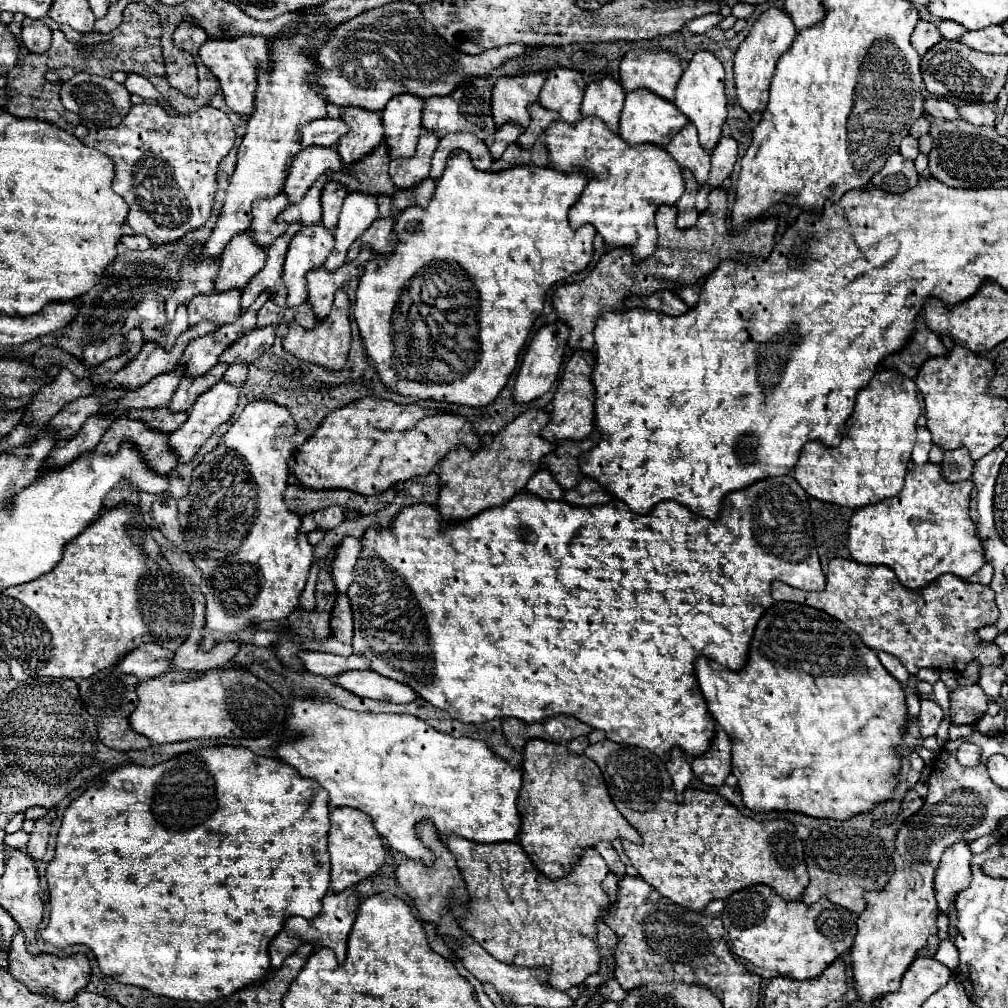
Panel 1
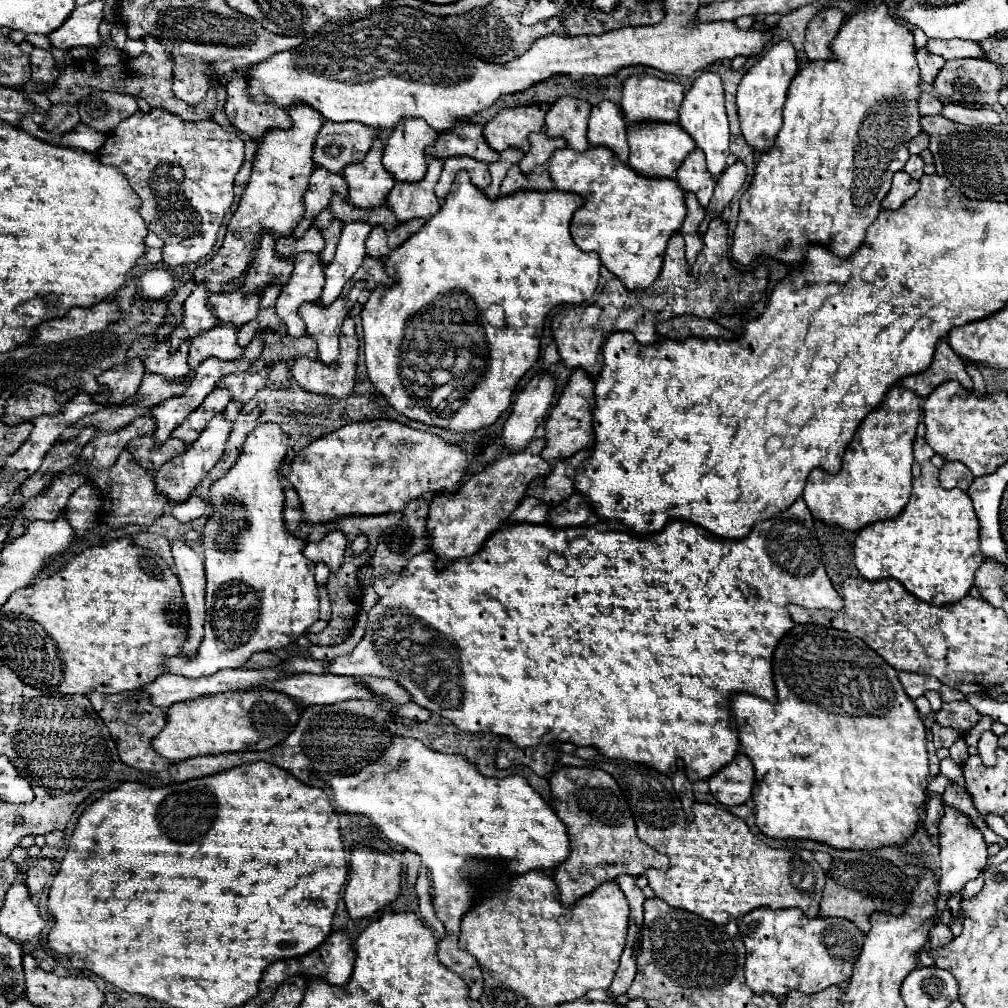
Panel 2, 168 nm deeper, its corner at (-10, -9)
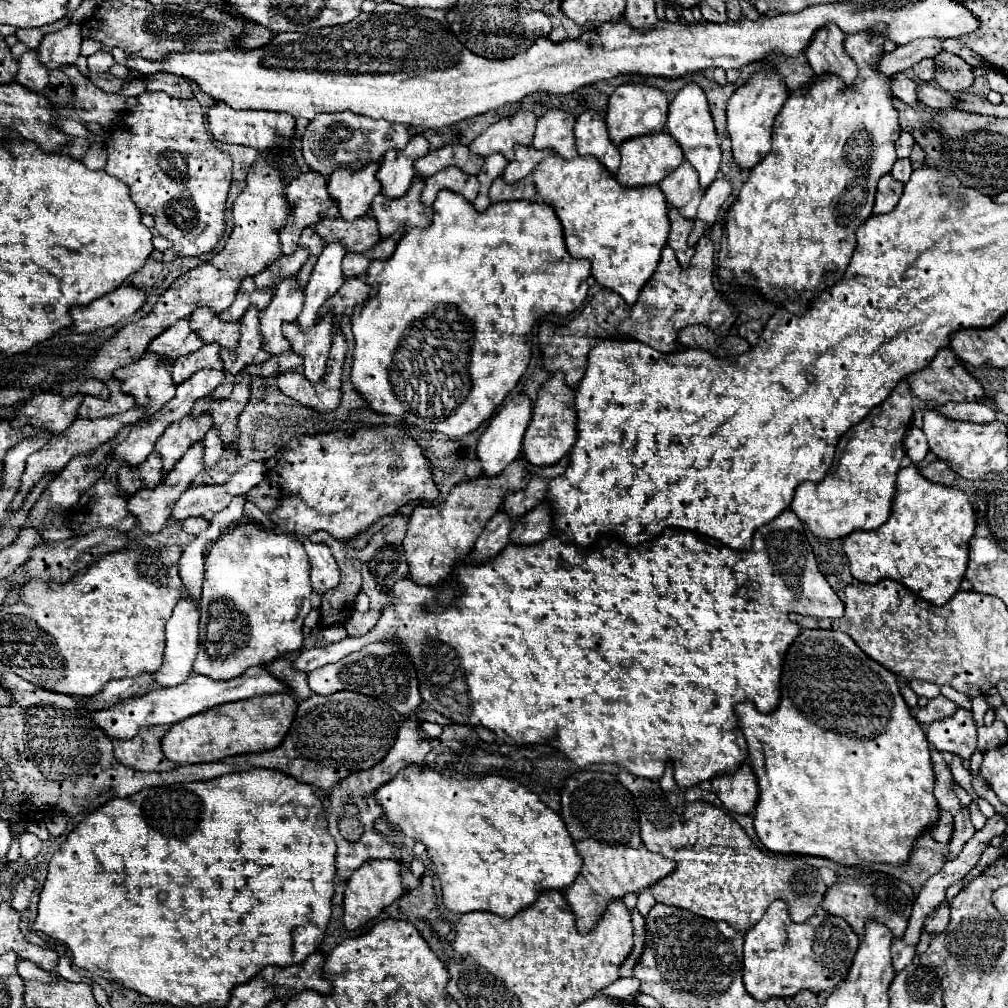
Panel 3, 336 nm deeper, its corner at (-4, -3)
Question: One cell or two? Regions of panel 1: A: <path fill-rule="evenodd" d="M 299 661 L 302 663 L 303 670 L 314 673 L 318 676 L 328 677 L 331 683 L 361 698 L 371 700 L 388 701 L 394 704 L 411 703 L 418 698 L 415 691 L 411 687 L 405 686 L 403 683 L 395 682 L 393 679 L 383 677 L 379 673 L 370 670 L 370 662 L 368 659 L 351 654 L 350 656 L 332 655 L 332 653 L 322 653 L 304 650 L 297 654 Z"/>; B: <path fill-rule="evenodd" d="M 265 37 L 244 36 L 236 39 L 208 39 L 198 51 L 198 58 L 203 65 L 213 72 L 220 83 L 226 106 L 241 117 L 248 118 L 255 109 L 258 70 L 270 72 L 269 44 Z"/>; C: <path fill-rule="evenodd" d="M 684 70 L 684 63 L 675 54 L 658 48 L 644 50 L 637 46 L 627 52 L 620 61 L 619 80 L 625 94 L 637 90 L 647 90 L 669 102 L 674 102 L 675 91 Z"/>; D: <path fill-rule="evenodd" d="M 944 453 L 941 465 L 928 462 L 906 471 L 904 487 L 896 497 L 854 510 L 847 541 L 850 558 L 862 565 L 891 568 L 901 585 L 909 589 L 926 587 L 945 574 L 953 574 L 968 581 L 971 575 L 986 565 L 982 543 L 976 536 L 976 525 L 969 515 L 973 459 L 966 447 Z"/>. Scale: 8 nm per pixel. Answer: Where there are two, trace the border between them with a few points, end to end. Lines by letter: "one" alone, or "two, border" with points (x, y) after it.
A: two, border (369, 668), (345, 670), (329, 678)
B: one
C: one
D: two, border (940, 465), (941, 475), (949, 482), (969, 480)

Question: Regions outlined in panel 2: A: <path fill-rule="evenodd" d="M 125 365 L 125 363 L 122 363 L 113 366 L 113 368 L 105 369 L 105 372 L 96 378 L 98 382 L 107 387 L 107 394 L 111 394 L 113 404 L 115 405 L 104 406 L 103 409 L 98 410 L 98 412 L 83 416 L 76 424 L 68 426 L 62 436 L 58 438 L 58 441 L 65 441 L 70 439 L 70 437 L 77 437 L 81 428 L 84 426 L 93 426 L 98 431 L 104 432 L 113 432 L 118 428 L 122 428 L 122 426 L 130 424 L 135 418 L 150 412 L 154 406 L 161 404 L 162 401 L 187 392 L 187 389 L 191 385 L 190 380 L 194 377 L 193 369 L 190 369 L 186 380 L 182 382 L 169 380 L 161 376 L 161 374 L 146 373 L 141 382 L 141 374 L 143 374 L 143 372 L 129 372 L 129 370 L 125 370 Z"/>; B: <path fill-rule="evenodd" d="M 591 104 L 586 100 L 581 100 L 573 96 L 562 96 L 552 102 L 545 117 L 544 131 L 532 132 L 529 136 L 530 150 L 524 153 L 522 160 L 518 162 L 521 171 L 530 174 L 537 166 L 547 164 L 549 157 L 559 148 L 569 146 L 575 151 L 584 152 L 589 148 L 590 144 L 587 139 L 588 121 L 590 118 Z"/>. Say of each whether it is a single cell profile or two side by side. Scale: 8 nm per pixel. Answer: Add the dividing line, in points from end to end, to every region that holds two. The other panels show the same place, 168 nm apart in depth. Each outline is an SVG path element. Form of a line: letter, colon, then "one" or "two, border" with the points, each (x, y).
A: two, border (141, 382), (132, 396), (115, 404)
B: two, border (545, 129), (551, 136), (560, 136), (568, 145)

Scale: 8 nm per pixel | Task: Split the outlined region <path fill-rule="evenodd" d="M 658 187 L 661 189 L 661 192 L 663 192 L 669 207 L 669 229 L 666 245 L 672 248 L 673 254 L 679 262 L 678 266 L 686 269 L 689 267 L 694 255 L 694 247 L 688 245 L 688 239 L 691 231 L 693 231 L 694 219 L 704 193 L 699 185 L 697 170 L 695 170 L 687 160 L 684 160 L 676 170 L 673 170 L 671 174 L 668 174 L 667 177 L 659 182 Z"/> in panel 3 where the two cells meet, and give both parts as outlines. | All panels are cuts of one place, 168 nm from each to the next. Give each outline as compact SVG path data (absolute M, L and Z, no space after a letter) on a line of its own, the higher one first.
M687 160L668 174L658 187L669 208L675 208L683 218L695 219L704 191L701 190L698 173Z
M675 208L668 209L668 237L666 245L672 248L679 265L686 269L689 267L694 255L694 247L688 245L688 239L693 231L694 220L683 218Z

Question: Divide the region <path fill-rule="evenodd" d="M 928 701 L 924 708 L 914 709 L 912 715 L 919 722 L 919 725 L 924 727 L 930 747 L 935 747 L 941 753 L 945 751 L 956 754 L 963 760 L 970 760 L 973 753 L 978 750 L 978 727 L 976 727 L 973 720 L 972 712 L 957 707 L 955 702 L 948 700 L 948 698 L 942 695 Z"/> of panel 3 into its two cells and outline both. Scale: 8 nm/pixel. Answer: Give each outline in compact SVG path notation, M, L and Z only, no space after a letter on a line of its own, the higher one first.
M942 695L928 701L924 708L916 708L912 711L914 718L925 730L931 723L948 718L958 708L955 702L948 700L948 698Z
M958 707L948 718L931 723L925 730L930 747L970 760L978 750L978 727L973 718L970 710Z

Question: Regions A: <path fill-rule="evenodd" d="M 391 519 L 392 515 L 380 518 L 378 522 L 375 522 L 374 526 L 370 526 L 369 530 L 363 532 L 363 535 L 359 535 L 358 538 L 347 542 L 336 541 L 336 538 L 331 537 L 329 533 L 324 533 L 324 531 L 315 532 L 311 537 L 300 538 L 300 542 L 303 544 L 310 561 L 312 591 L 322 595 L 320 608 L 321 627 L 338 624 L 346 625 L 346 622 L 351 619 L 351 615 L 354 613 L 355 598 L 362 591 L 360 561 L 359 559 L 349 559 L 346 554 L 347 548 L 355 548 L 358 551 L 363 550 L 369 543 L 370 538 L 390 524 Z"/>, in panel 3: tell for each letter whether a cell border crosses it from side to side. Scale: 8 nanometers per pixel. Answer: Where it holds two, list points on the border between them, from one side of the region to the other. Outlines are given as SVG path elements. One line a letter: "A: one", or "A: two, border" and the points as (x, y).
A: two, border (308, 537), (311, 541), (325, 544), (338, 566), (338, 583), (334, 588), (321, 594)

